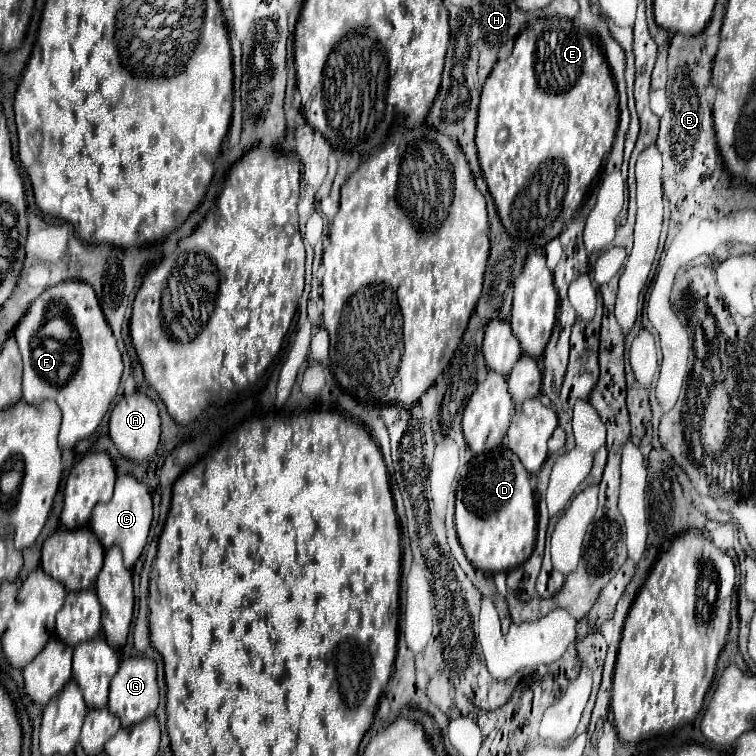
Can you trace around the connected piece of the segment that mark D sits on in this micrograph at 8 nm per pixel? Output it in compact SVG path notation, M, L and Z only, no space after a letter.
M505 447L475 455L469 463L467 475L461 477L457 485L457 501L455 501L455 521L457 521L457 535L461 547L475 569L497 573L509 571L529 559L535 545L537 535L537 507L533 489L529 485L529 473L521 467L521 461Z

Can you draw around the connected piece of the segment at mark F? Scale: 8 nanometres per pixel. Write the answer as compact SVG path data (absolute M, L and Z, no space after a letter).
M61 281L49 289L45 289L35 303L21 317L17 327L13 329L17 345L23 355L23 399L29 403L39 403L41 399L53 399L61 413L61 431L59 431L59 447L73 449L73 445L81 439L87 439L101 423L107 413L121 375L123 375L123 359L117 349L111 327L105 317L101 317L101 305L91 285L83 281Z

